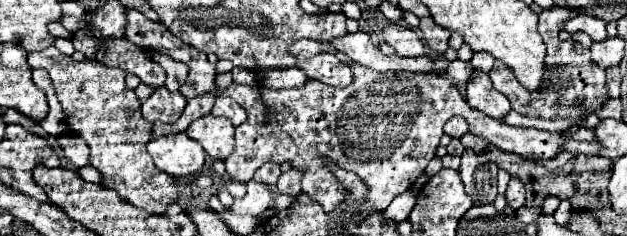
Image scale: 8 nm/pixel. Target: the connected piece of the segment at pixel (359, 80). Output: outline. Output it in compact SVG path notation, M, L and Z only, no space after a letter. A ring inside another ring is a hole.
M310 38L298 40L290 50L294 50L294 56L300 60L308 60L318 52L334 52L336 58L352 68L352 84L336 88L320 80L308 80L304 88L292 90L230 84L222 96L234 98L248 112L248 120L236 128L234 152L226 158L226 172L234 180L248 182L254 170L266 162L290 162L296 168L304 168L302 192L316 198L326 212L334 210L344 200L344 190L338 182L332 182L332 176L320 156L332 158L338 166L352 170L368 184L368 204L362 208L362 214L384 210L398 194L414 186L418 174L436 156L444 124L456 114L462 114L468 120L472 134L520 156L534 154L548 160L560 150L594 156L602 152L602 142L596 138L594 130L588 128L580 128L564 144L564 138L558 134L536 128L514 128L502 120L494 120L488 114L470 108L458 86L442 74L412 74L404 70L376 72L348 60L346 54L334 50L328 42Z

